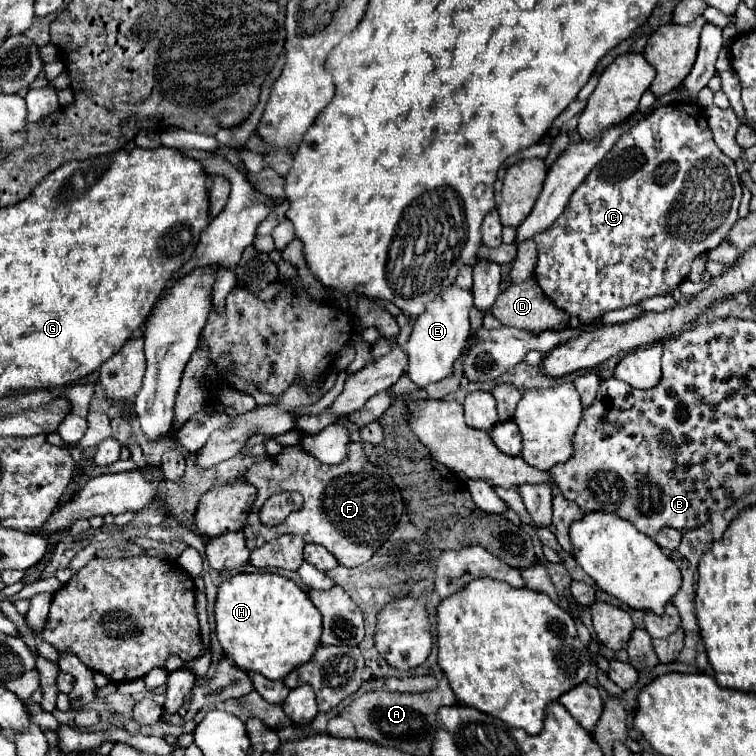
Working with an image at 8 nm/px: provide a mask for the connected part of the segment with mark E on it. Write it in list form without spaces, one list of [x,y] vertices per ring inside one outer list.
[[[448,286],[446,292],[436,296],[436,300],[426,306],[426,312],[418,316],[410,340],[404,344],[404,350],[410,358],[406,374],[418,388],[426,388],[430,382],[438,382],[454,374],[454,362],[462,356],[470,334],[468,312],[474,306],[472,302],[474,298],[470,290]]]

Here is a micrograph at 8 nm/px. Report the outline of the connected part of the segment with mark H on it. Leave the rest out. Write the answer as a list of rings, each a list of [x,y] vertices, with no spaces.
[[[236,574],[220,584],[216,600],[216,636],[238,668],[252,674],[254,690],[272,704],[282,704],[288,688],[280,680],[306,664],[320,646],[322,616],[308,594],[290,578],[278,574]]]

